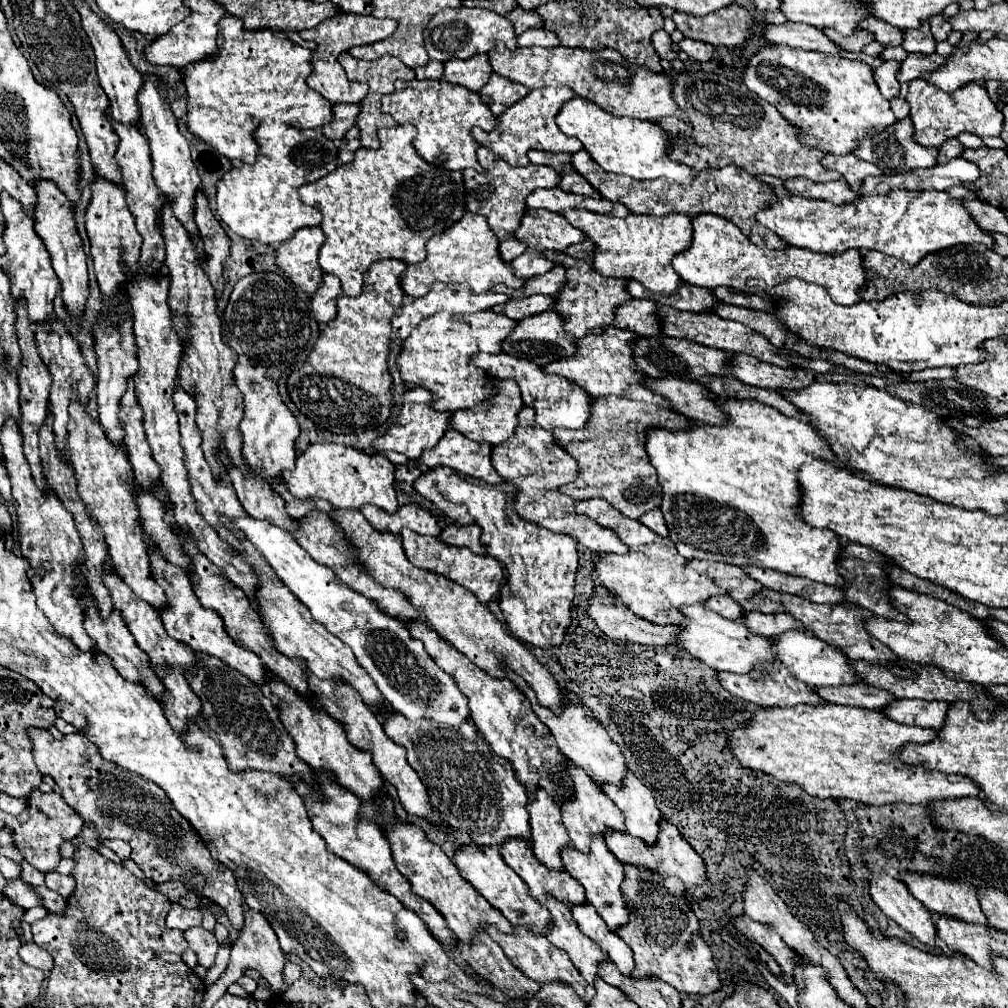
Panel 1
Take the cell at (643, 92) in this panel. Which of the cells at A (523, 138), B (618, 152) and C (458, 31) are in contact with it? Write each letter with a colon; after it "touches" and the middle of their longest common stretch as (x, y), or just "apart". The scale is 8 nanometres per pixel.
A: touches (557, 85)
B: touches (612, 112)
C: touches (505, 46)

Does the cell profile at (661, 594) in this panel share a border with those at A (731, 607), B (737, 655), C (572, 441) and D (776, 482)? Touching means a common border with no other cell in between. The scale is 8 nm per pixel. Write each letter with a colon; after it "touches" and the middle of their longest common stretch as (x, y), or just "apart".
A: touches (714, 596)
B: touches (684, 614)
C: touches (629, 517)
D: touches (677, 549)

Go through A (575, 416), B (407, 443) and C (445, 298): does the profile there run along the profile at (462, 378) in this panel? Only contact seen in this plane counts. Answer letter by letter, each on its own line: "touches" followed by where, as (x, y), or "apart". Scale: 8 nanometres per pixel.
A: touches (480, 367)
B: touches (432, 398)
C: touches (445, 312)

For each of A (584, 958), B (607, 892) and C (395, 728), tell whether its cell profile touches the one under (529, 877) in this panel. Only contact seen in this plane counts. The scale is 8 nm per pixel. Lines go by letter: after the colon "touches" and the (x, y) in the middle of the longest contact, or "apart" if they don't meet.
A: touches (556, 898)
B: touches (577, 881)
C: touches (514, 837)

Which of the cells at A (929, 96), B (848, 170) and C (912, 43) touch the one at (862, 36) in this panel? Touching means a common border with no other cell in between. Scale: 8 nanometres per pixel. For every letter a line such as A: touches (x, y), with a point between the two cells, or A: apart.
A: apart
B: apart
C: apart

